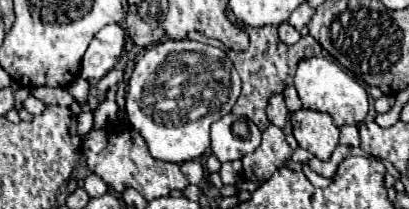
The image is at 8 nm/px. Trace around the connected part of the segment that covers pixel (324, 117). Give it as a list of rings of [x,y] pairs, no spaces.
[[[299,109],[291,115],[291,123],[299,147],[307,149],[321,161],[327,161],[331,157],[333,149],[339,143],[339,129],[335,127],[331,115]]]

